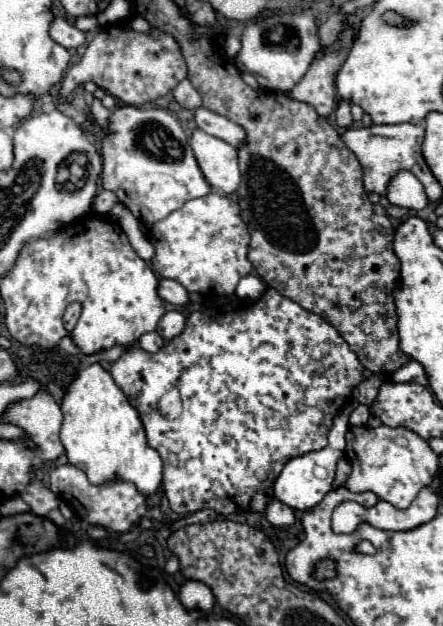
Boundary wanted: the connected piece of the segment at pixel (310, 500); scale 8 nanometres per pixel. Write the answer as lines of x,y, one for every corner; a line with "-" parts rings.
355,399
353,403
349,403
347,407
343,407
337,413
337,417
333,419
329,445
325,449
315,451
315,453
305,453
303,457
295,457
295,459
287,461
287,465
283,467
283,473
275,481
275,497
281,503
285,503
285,505
289,505
291,509
297,509
297,511
307,511
307,509
315,507
331,491
337,459
343,457
343,453
345,453
345,431
349,427
349,415
357,405
359,405
359,401

